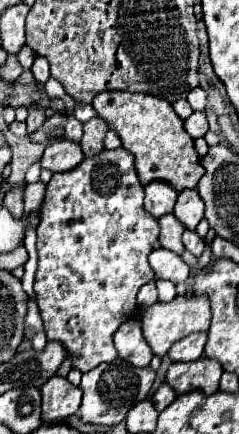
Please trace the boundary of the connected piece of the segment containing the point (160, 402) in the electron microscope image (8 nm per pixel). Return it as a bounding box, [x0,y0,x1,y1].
[151,384,177,412]

